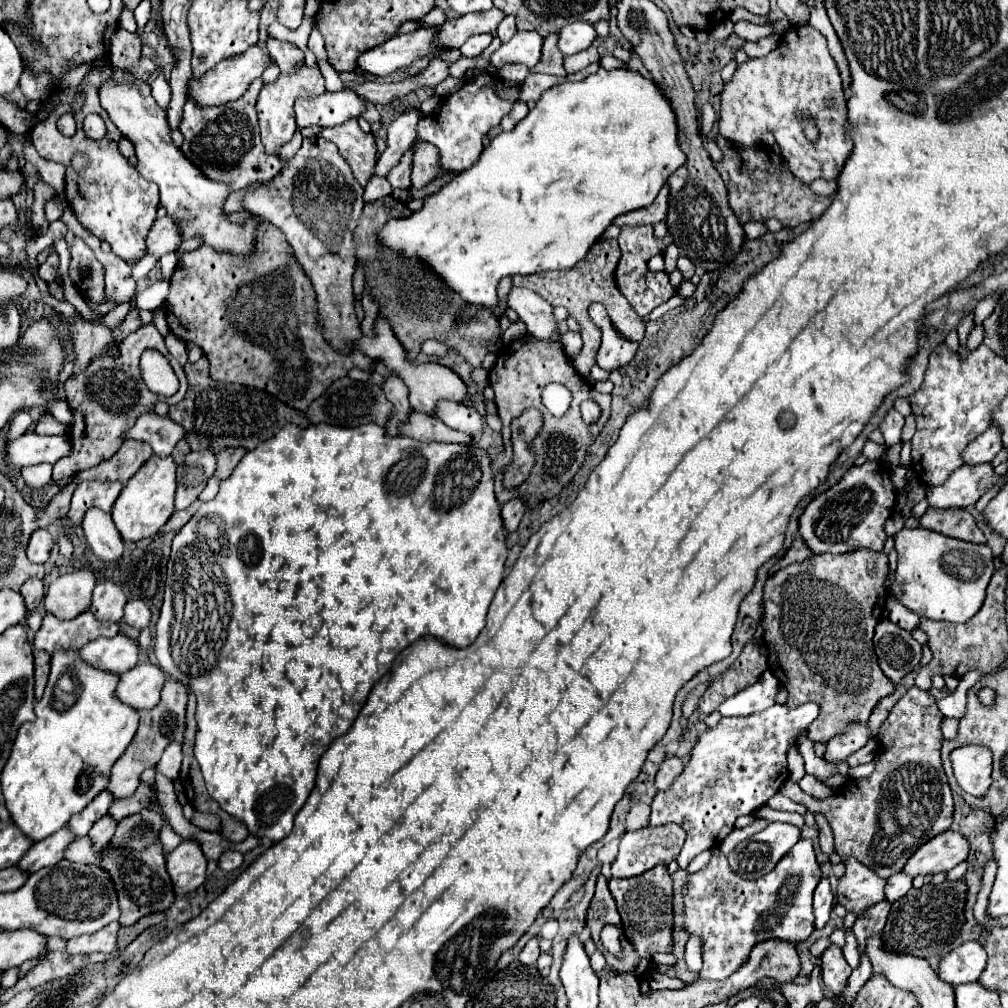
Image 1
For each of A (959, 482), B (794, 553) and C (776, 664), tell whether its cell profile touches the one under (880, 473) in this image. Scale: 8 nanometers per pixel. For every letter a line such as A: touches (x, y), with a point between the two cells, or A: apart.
A: apart
B: touches (806, 544)
C: touches (849, 551)

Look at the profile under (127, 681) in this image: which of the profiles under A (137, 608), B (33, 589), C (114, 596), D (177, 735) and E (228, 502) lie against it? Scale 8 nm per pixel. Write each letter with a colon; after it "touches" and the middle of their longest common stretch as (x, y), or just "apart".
A: apart
B: apart
C: apart
D: touches (159, 700)
E: touches (161, 668)

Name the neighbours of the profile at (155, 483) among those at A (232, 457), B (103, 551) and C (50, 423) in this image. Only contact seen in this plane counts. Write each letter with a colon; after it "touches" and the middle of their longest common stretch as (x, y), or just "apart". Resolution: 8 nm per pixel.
A: apart
B: touches (116, 528)
C: apart

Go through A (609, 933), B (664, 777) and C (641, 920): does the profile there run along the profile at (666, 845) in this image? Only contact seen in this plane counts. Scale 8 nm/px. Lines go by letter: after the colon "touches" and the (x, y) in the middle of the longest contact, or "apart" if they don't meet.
A: apart
B: apart
C: touches (639, 874)

